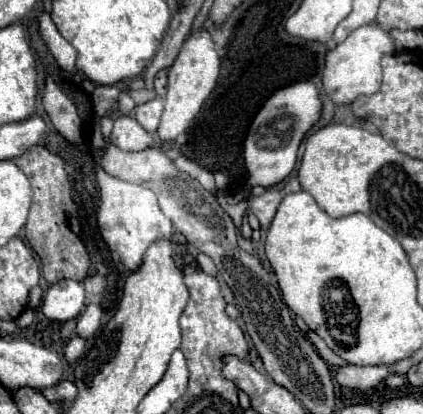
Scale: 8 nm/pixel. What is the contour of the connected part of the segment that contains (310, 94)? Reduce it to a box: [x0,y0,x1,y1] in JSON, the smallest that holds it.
[243,81,323,187]

